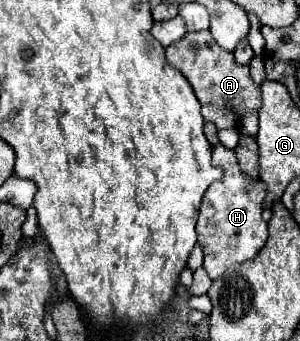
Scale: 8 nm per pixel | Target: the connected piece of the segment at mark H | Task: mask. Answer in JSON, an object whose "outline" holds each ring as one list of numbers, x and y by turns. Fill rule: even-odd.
{"outline":[[224,145,212,149,212,165,222,167,224,177,212,183,202,199,198,215,198,245,204,251,204,269,212,279,218,279,226,269,252,259,268,239,268,227,262,219,262,201,266,187,260,179,248,179,238,165,236,153]]}

